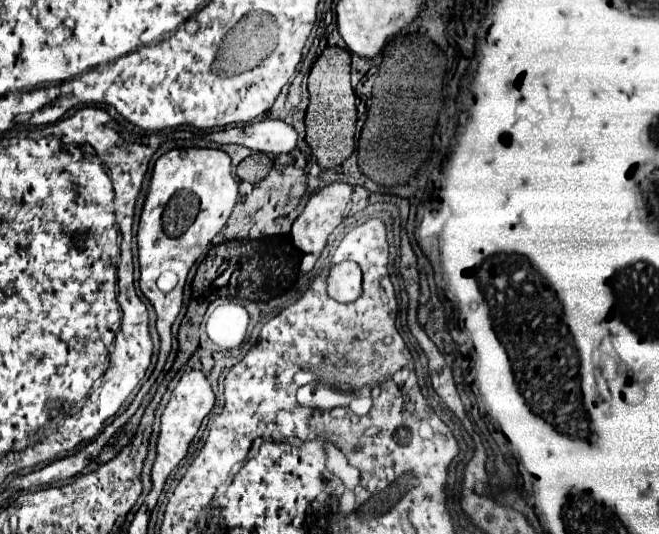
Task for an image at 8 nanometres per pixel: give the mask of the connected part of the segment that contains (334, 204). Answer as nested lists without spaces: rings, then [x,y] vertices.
[[[331,183],[331,185],[323,187],[323,189],[319,189],[317,193],[313,193],[307,199],[303,211],[299,213],[299,217],[291,225],[291,239],[293,239],[295,247],[301,251],[301,255],[303,255],[303,259],[299,263],[301,273],[309,273],[313,269],[315,261],[319,259],[319,255],[321,255],[321,251],[323,251],[323,247],[327,243],[329,233],[347,217],[349,205],[353,201],[355,191],[359,191],[359,189],[353,187],[353,185],[347,185],[347,183]]]

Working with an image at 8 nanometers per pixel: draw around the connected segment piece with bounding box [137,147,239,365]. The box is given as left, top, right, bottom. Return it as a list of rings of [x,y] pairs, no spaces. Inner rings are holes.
[[[197,147],[173,149],[173,151],[163,153],[155,161],[149,193],[147,193],[145,207],[143,207],[141,221],[139,221],[139,229],[137,229],[137,245],[139,245],[139,271],[141,271],[139,289],[143,291],[143,295],[149,299],[149,303],[153,305],[153,309],[157,313],[157,331],[161,337],[157,365],[165,365],[165,359],[167,359],[169,349],[171,349],[171,325],[181,309],[183,285],[185,285],[187,273],[189,273],[191,265],[209,251],[211,239],[221,231],[221,227],[229,219],[229,215],[237,203],[237,197],[239,197],[239,185],[237,185],[235,177],[231,175],[231,159],[221,149],[209,149],[209,147],[205,147],[205,149],[197,149]],[[163,271],[175,271],[179,277],[179,283],[169,293],[163,293],[161,289],[157,289],[157,283],[155,283]]]

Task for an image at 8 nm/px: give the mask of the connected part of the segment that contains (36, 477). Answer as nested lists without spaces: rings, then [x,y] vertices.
[[[147,381],[143,385],[143,389],[137,393],[137,397],[133,399],[133,403],[129,405],[129,409],[117,417],[95,441],[91,441],[89,445],[85,445],[83,449],[79,449],[77,453],[73,455],[67,455],[63,459],[57,459],[49,465],[45,465],[43,469],[39,471],[31,471],[27,475],[21,475],[21,477],[15,477],[11,483],[15,489],[31,489],[31,487],[41,487],[41,485],[51,485],[51,483],[57,483],[57,481],[63,481],[63,479],[69,479],[69,477],[75,477],[79,475],[87,465],[89,461],[93,461],[101,447],[111,439],[111,435],[114,435],[138,410],[140,407],[143,397],[147,395],[147,391],[151,389],[153,381]]]

